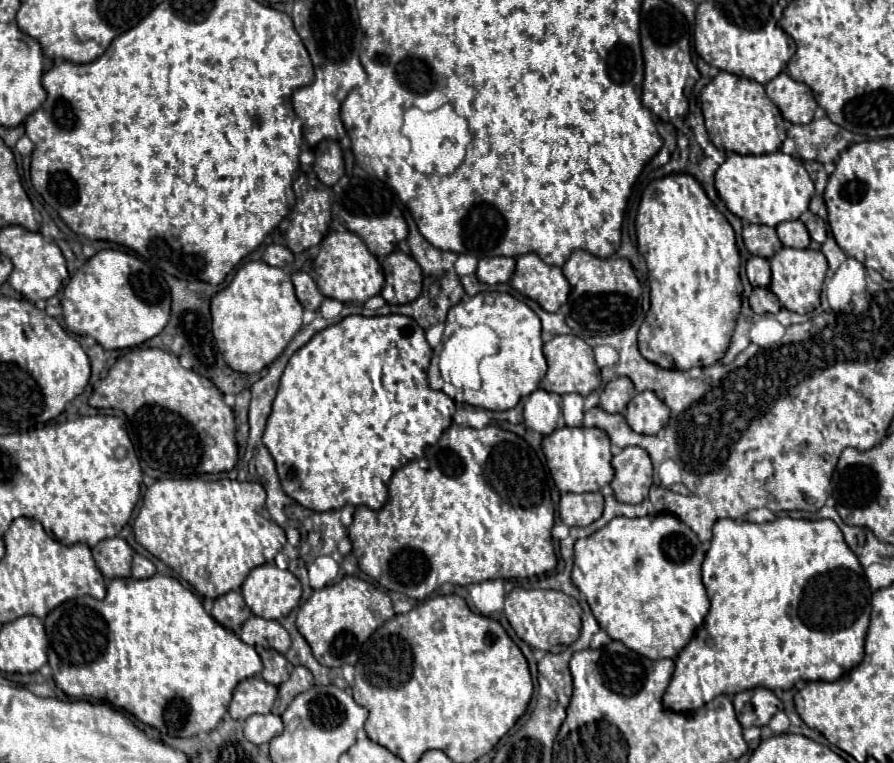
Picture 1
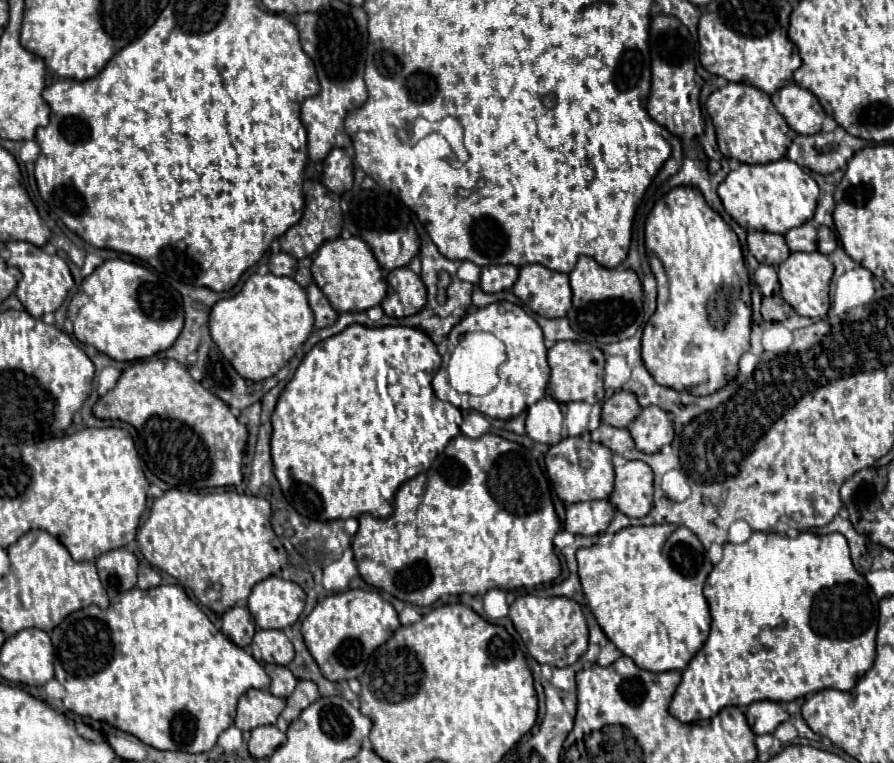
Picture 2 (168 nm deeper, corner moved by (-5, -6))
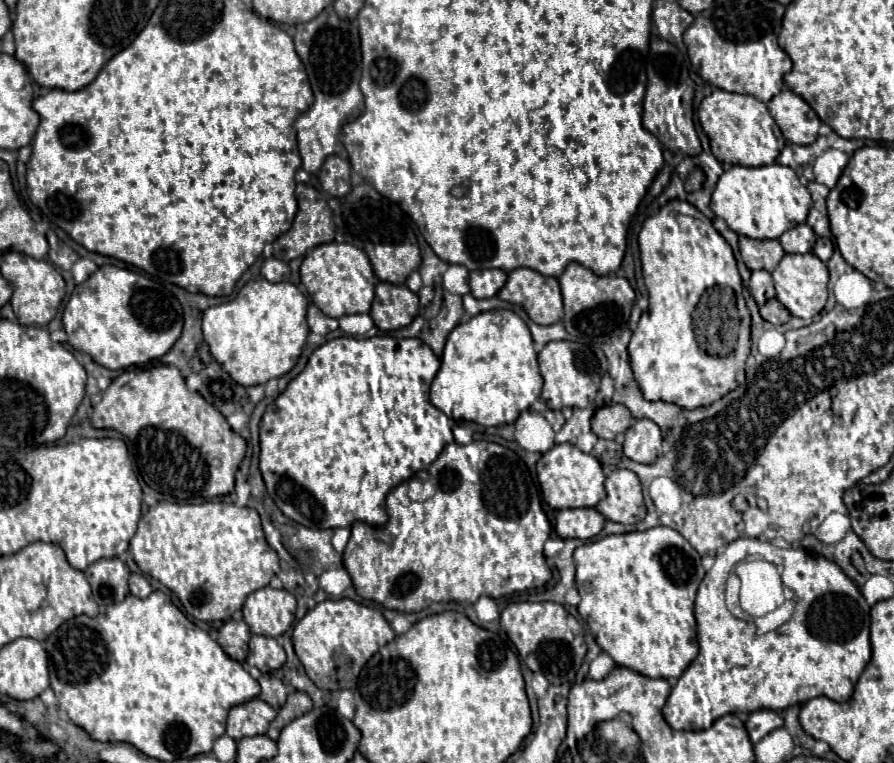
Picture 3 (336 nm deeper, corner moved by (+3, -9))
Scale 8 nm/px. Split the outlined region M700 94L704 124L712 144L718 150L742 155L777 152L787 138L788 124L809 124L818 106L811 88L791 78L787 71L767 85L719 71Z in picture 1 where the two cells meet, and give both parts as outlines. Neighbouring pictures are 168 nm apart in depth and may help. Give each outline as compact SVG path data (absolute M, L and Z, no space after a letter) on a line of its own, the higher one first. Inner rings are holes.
M729 72L719 73L700 92L700 106L712 144L736 154L768 154L781 149L788 124L779 108L768 98L764 85Z
M787 71L775 76L764 87L768 98L779 108L787 124L809 124L814 119L818 105L811 88L791 78Z

